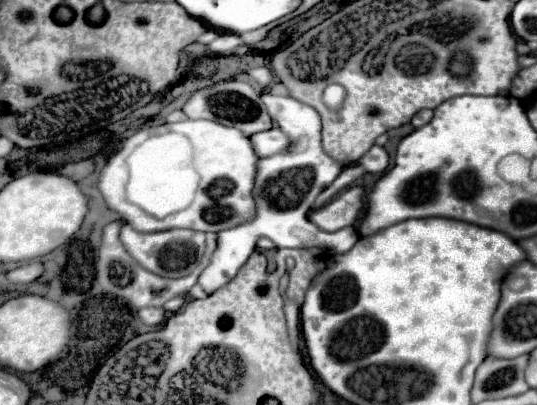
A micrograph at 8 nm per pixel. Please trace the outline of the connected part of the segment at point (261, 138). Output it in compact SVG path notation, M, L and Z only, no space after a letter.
M276 126L270 128L268 132L256 132L256 136L250 136L250 140L260 158L278 154L288 146L288 138Z

